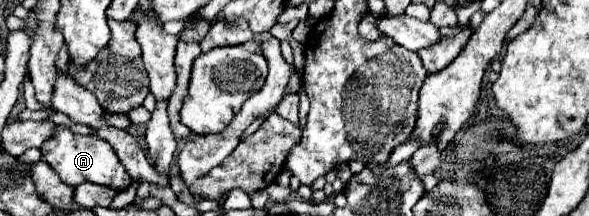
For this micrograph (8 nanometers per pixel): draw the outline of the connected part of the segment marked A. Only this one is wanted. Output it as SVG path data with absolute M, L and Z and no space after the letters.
M58 126L56 136L52 136L52 140L48 140L48 144L40 148L40 152L42 152L42 158L58 172L62 182L68 186L94 182L120 192L132 184L132 180L128 180L128 174L124 172L124 166L120 164L120 160L116 160L112 146L108 146L108 142L104 140L98 140L98 136L76 136L68 128Z

